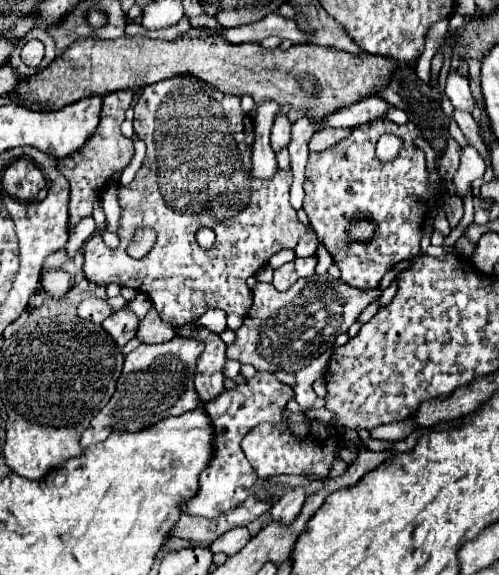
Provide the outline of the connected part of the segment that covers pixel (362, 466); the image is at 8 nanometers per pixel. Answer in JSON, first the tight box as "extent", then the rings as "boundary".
{"extent":[325,451,387,495],"boundary":[[[359,451],[357,461],[353,465],[349,465],[349,469],[347,469],[347,473],[343,477],[329,479],[329,493],[325,493],[325,495],[331,495],[331,491],[355,485],[365,473],[369,473],[377,465],[381,465],[385,461],[385,457],[387,457],[385,451],[377,451],[377,453],[375,451]]]}

